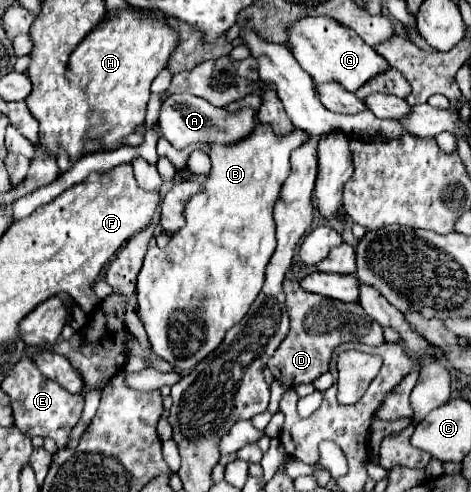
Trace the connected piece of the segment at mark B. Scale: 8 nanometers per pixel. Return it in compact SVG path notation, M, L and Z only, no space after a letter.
M259 124L255 132L233 146L211 146L211 174L205 180L205 190L187 202L187 224L175 232L165 248L149 248L143 268L137 276L137 314L147 330L151 350L169 362L173 368L195 368L209 356L227 334L229 328L241 322L249 306L259 296L265 282L265 268L275 252L275 222L273 204L279 196L281 182L289 172L291 152L307 140L295 130L291 136L275 136L267 124Z

